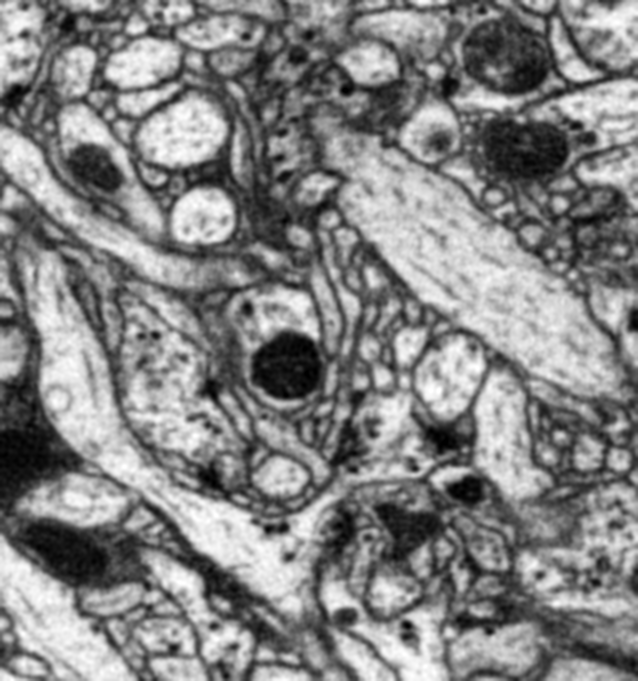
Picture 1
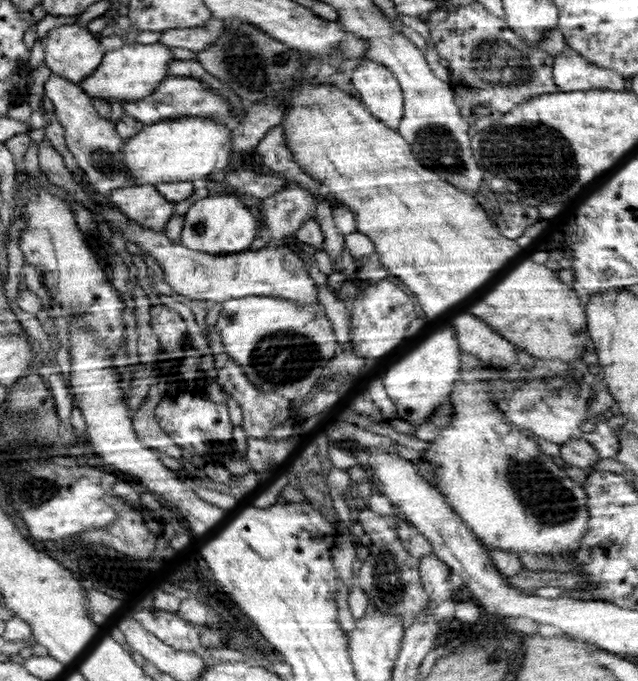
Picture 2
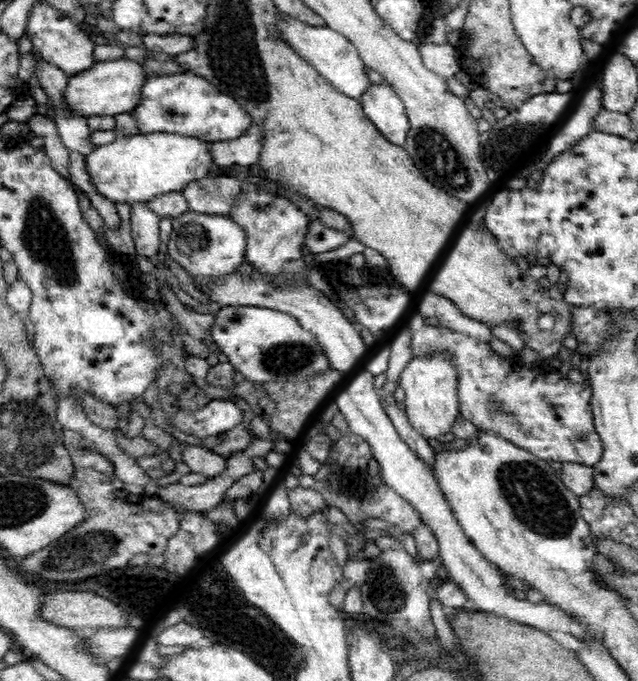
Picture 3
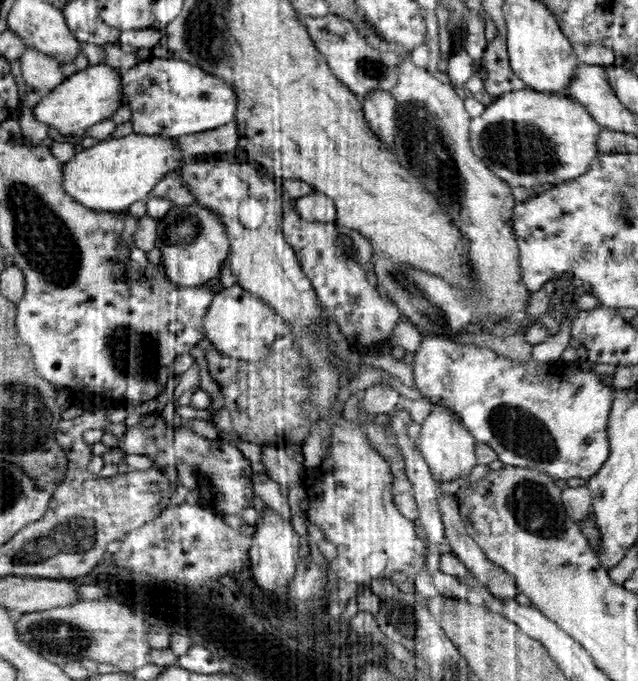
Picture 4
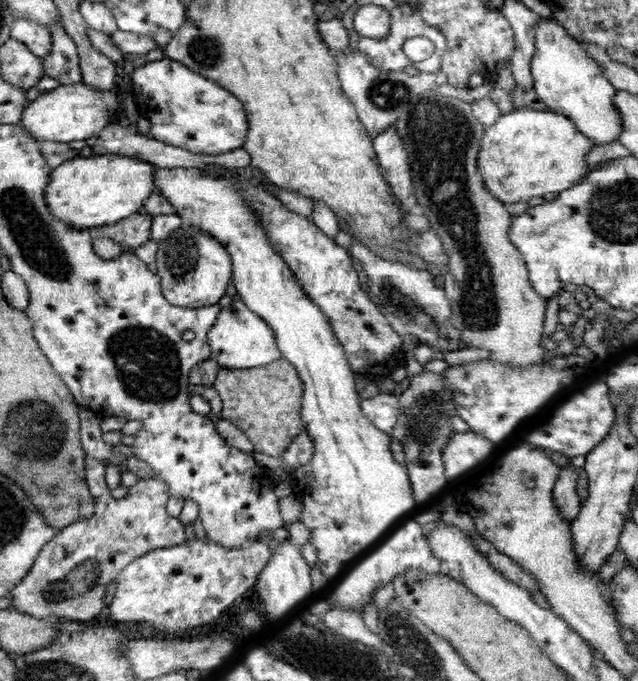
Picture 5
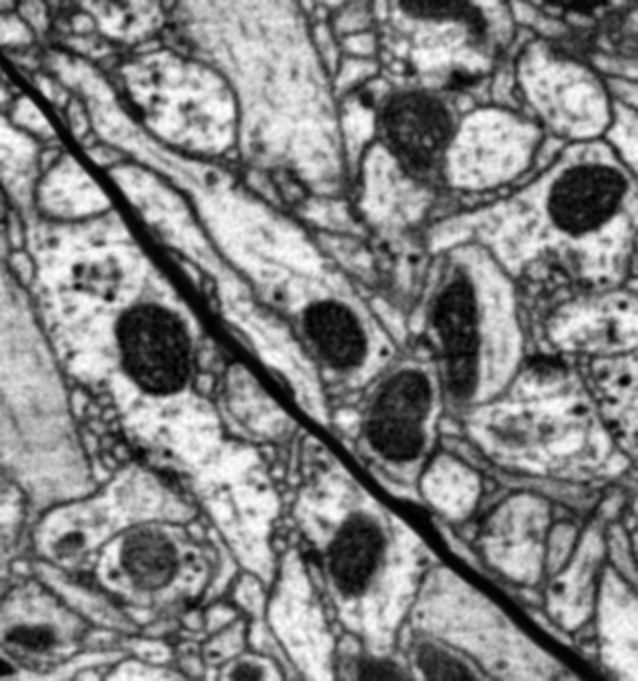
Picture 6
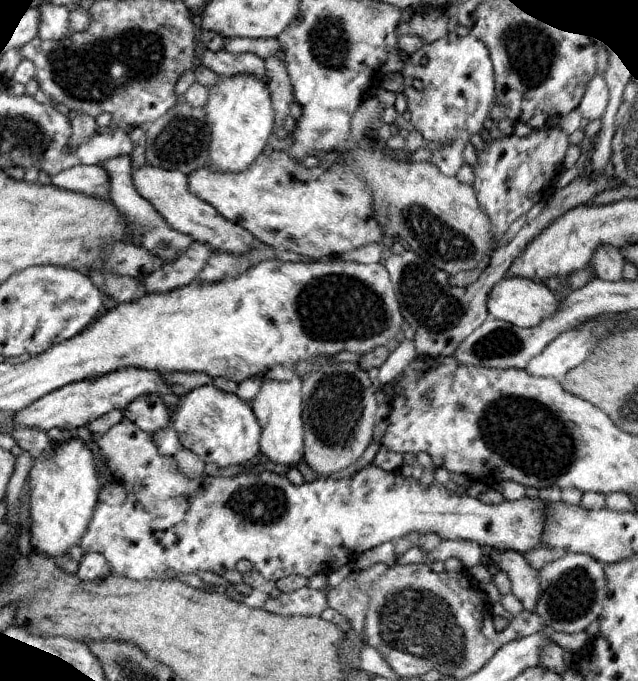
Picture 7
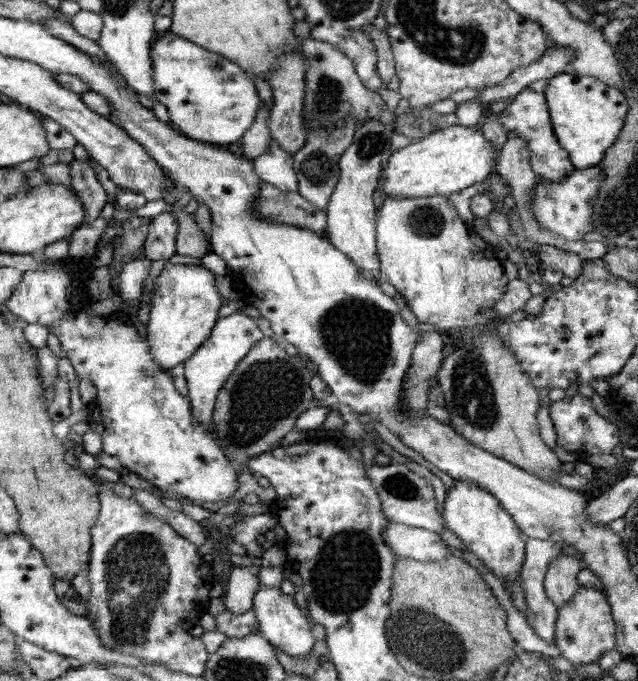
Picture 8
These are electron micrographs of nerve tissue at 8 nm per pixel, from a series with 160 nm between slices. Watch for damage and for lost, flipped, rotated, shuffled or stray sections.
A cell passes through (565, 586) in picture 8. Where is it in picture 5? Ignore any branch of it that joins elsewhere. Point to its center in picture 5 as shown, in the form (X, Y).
(568, 502)

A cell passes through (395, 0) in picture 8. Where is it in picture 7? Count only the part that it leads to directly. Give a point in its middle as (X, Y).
(126, 63)

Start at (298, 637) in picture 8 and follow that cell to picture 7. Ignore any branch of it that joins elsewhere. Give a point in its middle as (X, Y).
(151, 521)

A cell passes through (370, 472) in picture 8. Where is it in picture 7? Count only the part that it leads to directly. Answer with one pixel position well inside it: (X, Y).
(497, 344)

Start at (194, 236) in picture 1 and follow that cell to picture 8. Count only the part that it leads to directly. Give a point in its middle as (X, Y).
(184, 312)

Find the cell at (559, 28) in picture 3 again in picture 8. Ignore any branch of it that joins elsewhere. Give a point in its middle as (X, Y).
(588, 116)

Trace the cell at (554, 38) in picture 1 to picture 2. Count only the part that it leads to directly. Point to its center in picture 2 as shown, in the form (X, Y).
(571, 72)

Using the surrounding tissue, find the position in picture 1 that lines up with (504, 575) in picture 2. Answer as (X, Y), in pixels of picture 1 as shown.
(512, 579)

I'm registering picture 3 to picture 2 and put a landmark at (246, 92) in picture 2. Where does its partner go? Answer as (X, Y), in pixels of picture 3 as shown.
(246, 98)

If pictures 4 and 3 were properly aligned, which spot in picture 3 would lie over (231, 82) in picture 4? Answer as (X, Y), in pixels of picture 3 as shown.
(246, 98)

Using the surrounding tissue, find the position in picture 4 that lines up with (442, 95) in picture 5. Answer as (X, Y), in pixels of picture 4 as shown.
(430, 82)

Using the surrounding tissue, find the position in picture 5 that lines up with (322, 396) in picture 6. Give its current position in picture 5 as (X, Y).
(338, 388)

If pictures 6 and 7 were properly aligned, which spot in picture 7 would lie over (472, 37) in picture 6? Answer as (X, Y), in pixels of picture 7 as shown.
(140, 48)

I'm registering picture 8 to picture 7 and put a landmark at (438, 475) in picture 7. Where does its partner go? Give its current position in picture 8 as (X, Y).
(270, 517)

